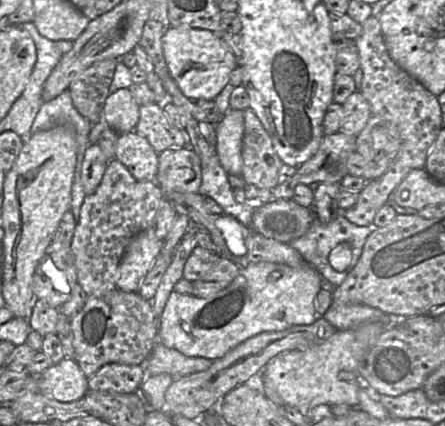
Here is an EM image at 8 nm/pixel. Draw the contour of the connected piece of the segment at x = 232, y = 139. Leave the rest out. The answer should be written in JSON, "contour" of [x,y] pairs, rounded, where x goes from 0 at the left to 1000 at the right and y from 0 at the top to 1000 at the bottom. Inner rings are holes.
{"contour":[[[515,256],[483,300],[488,362],[512,411],[542,413],[548,258]]]}

